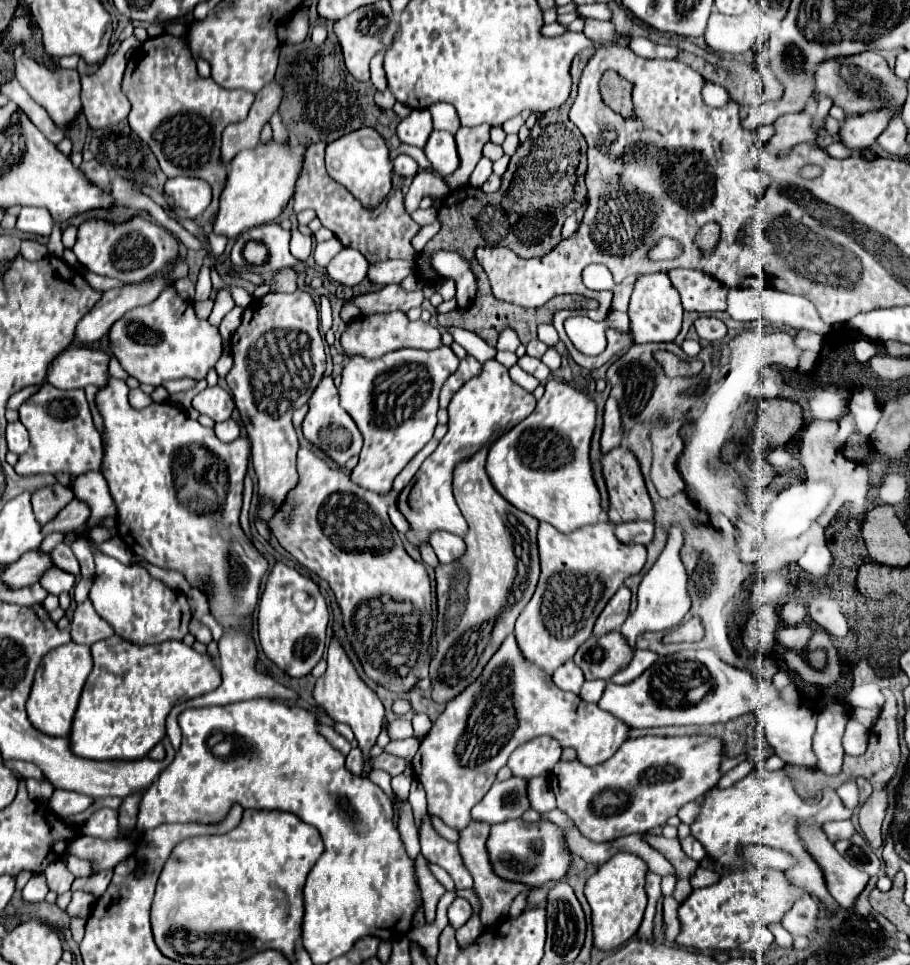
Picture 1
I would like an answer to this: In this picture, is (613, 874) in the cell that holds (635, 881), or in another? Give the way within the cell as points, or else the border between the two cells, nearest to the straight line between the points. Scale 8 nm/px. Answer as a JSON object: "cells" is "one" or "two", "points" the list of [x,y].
{"cells":"one","points":[[627,875]]}

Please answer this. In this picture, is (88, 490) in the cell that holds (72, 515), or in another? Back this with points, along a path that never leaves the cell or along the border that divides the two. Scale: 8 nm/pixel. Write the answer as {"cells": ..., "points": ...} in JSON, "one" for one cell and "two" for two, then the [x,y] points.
{"cells":"two","points":[[76,498],[79,498],[82,502],[87,502],[92,510],[91,517],[87,522],[87,528]]}

